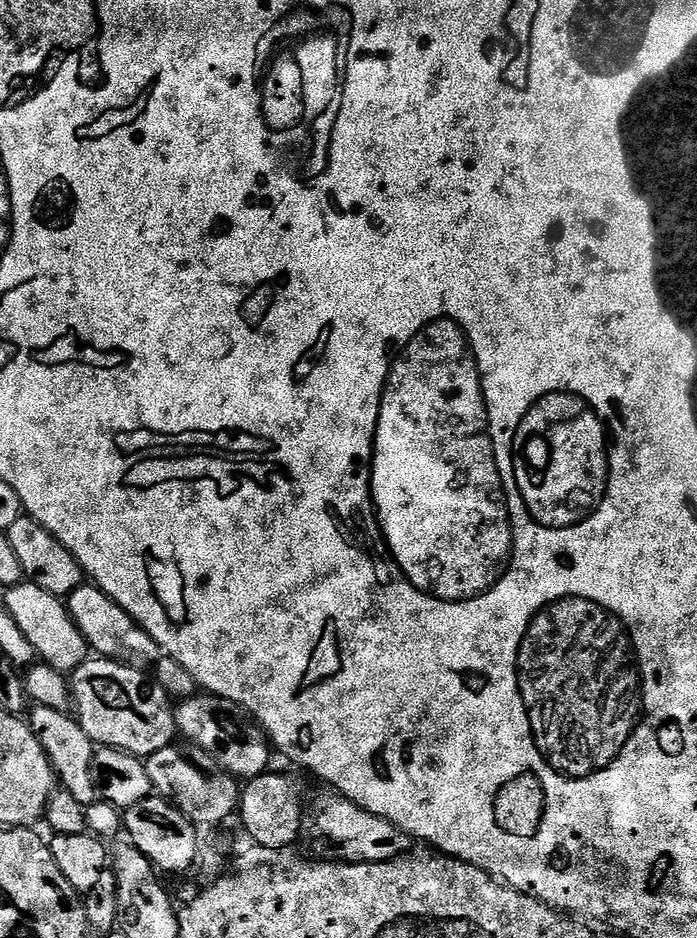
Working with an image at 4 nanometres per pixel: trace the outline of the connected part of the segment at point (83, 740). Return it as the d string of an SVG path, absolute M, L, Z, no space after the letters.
M36 706L27 713L26 723L32 729L34 738L42 742L42 750L46 750L50 758L50 766L56 772L59 787L63 791L74 794L74 802L85 806L96 803L98 793L92 777L92 763L97 745L93 744L86 730L82 730L80 721L75 715L50 710L50 706Z

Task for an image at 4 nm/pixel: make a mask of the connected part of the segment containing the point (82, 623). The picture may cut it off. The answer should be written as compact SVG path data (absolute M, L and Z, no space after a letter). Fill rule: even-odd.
M85 582L75 588L66 597L68 613L74 618L78 630L82 630L82 638L86 638L89 649L97 657L105 660L117 660L120 664L128 664L132 668L148 670L160 659L162 653L158 642L142 630L142 626L118 602L114 602L100 588L91 582Z

